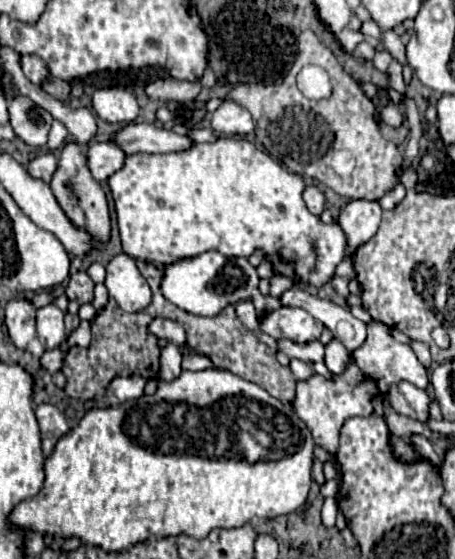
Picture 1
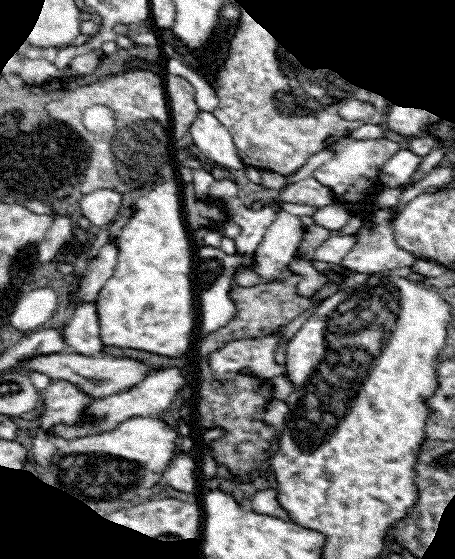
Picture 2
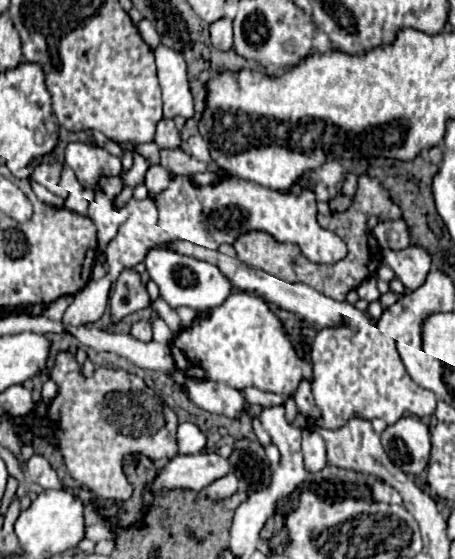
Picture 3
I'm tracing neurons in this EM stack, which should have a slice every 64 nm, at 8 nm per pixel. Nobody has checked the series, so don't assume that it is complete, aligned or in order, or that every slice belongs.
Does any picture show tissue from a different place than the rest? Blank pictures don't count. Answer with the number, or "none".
none

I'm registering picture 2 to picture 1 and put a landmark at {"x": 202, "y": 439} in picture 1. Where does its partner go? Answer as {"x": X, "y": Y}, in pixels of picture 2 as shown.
{"x": 349, "y": 369}

